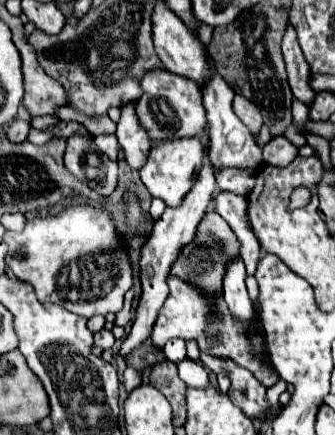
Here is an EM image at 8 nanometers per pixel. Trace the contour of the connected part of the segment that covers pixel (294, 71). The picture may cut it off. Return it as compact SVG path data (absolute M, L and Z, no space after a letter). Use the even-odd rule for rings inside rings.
M291 23L287 25L287 33L283 37L283 55L285 55L285 65L287 65L287 75L289 75L289 85L293 95L301 99L305 105L311 105L311 99L315 97L311 87L307 87L307 79L311 79L311 71L301 53L301 47L297 43L297 35Z

